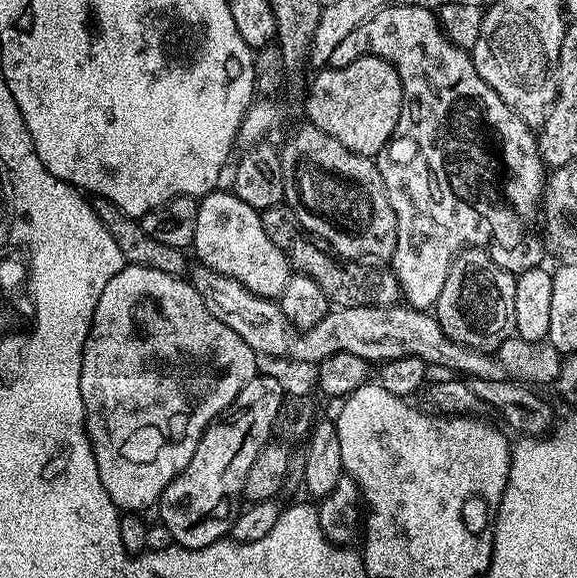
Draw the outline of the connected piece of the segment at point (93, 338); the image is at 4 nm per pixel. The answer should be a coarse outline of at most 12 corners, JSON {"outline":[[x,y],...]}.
{"outline":[[125,264],[80,395],[104,491],[157,506],[259,354]]}

